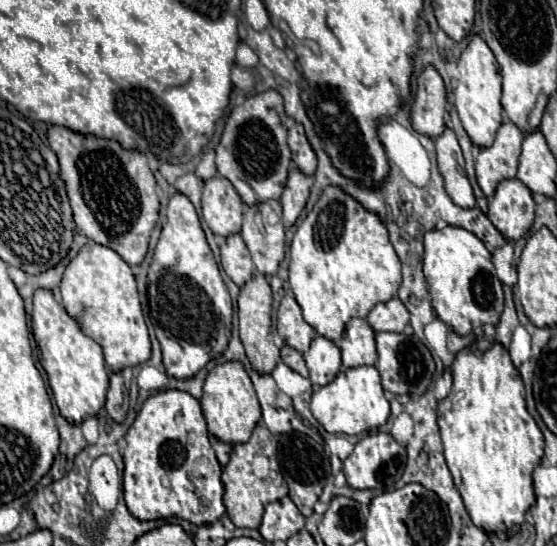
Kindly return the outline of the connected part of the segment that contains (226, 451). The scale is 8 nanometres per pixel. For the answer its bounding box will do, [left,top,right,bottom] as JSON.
[210,434,232,466]

